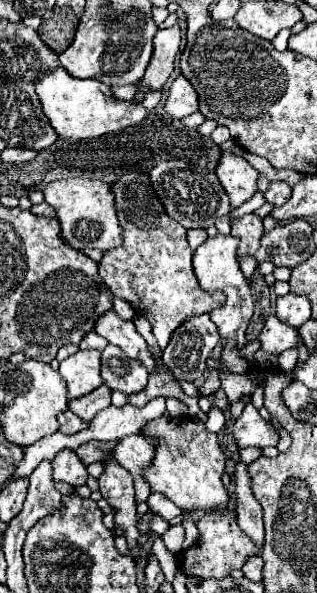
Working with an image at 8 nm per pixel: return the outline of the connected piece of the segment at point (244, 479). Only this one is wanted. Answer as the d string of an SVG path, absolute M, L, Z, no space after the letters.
M238 460L234 466L234 496L236 496L236 518L238 526L254 540L256 546L262 548L264 544L264 524L262 524L262 508L258 506L252 488L250 488L250 474L248 466Z

